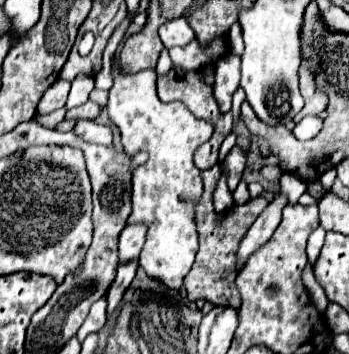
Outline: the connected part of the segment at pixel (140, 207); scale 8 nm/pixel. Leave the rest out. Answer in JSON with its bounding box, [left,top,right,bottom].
[108,56,214,292]

